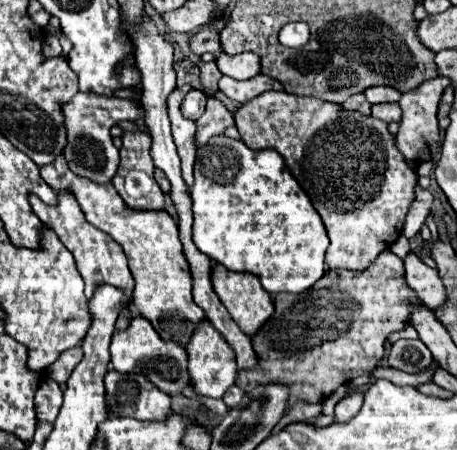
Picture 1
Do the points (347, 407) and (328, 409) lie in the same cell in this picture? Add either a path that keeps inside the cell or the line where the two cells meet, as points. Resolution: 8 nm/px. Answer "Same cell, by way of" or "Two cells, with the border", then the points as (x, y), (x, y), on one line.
Two cells, with the border (335, 416), (335, 408), (338, 402), (340, 402), (342, 398), (345, 398), (351, 392)

